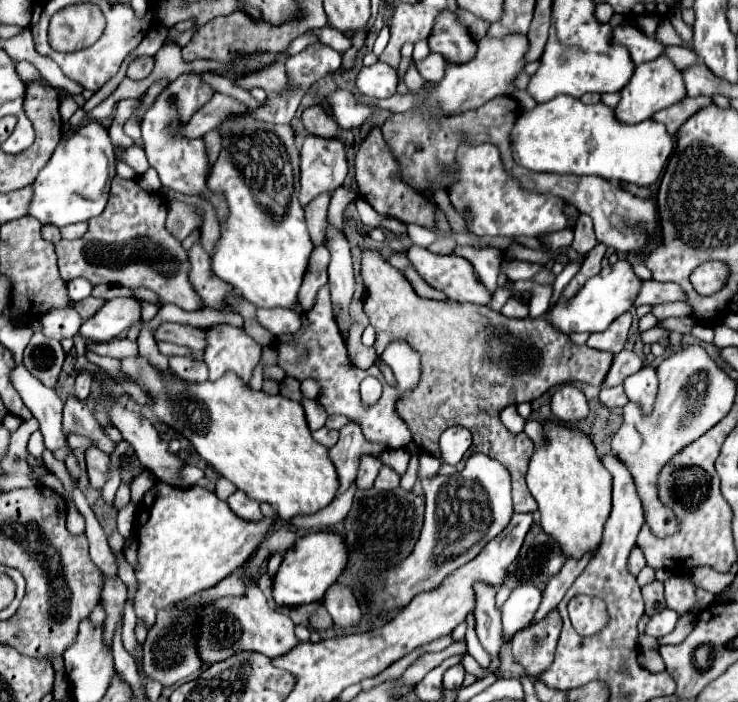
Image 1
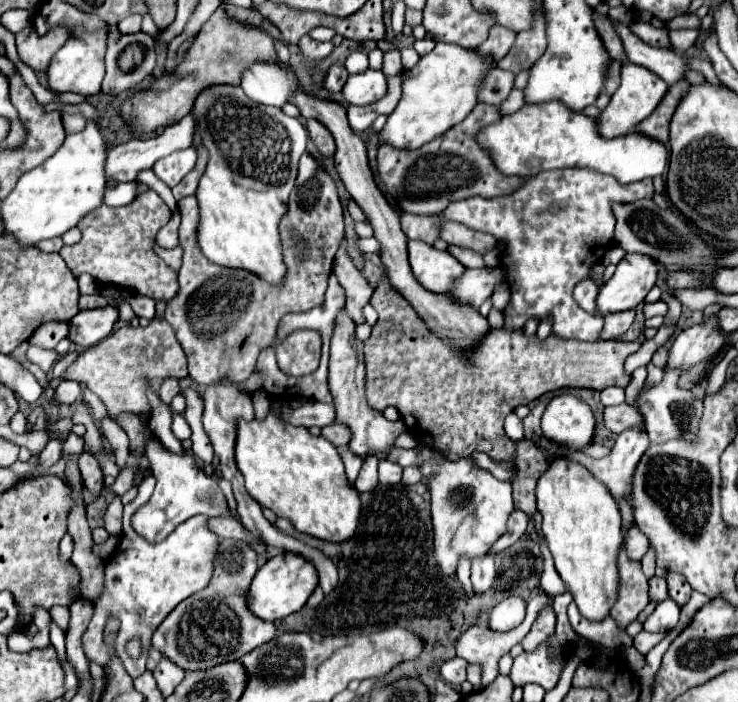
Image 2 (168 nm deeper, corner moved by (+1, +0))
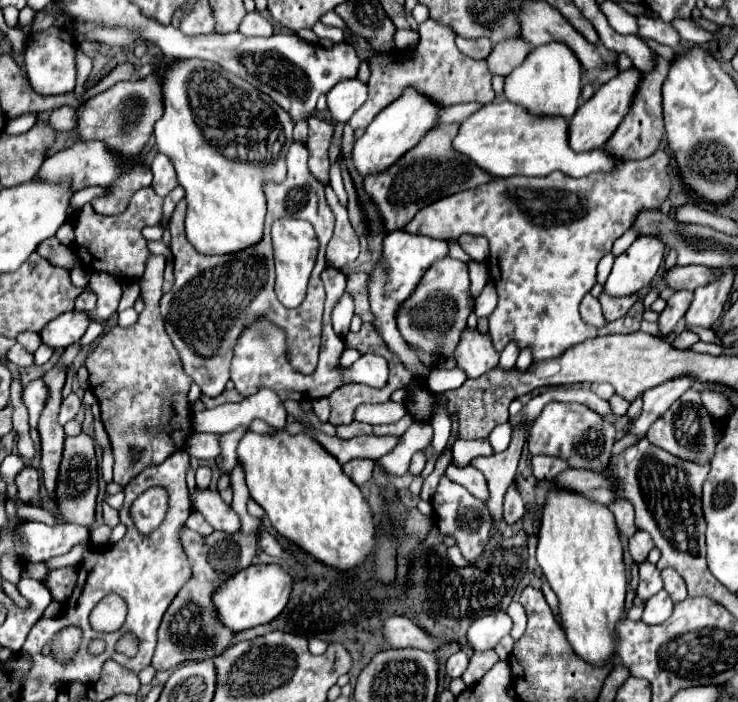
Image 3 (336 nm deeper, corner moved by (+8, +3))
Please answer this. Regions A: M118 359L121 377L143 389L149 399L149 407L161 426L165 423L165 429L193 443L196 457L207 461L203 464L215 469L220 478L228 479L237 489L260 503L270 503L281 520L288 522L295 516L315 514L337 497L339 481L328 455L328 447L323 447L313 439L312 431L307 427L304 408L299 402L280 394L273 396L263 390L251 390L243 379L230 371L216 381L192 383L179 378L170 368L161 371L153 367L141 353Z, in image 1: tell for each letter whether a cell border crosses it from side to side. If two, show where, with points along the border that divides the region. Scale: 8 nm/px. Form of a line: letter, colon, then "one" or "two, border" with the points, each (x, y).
A: one

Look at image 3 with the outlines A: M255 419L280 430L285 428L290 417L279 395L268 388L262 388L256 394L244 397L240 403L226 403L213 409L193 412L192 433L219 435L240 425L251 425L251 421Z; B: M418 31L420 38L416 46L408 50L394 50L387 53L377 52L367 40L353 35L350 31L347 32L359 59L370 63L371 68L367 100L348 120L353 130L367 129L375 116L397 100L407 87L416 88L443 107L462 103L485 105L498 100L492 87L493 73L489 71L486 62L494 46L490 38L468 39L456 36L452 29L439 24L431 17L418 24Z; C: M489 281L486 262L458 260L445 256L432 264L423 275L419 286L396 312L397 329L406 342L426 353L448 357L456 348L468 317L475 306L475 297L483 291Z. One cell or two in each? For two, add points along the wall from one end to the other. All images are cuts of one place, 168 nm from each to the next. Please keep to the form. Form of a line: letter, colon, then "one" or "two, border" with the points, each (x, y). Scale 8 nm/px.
A: one
B: two, border (456, 36), (454, 38), (456, 47), (462, 53), (468, 57), (485, 61)
C: two, border (468, 263), (469, 291), (474, 297)

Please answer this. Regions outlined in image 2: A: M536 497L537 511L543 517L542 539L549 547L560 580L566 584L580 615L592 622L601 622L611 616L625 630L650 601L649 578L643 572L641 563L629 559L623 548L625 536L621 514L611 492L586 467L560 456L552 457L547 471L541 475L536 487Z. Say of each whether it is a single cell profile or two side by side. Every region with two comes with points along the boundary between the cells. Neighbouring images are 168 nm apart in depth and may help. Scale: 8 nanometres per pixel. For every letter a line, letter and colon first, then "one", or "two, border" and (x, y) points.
A: two, border (622, 547), (617, 557), (619, 589), (617, 598), (609, 611), (610, 615)

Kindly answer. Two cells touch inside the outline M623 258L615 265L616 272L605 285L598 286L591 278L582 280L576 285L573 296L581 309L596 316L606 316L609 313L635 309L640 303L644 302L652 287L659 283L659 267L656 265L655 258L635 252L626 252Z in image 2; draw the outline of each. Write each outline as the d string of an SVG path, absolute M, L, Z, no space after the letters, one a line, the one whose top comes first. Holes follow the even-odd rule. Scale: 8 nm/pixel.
M626 252L609 281L599 286L597 310L601 316L635 309L659 283L658 266L650 255Z
M591 279L582 280L574 288L573 296L577 301L581 309L587 311L587 313L599 316L597 310L597 295L599 292L599 286Z

